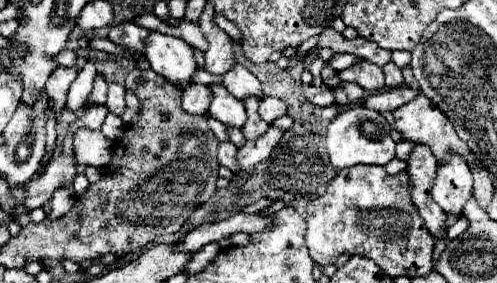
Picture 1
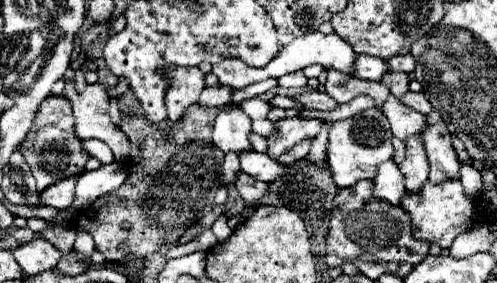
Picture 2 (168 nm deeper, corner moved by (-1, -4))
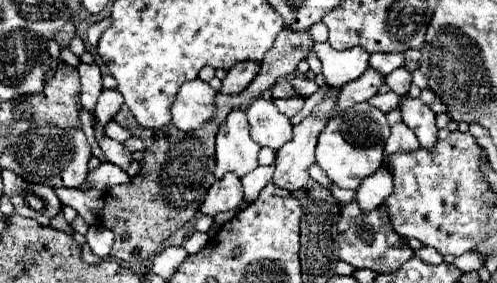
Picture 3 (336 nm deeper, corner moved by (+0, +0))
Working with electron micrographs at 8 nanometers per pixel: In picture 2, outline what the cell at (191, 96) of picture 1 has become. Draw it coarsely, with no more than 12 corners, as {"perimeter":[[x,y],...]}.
{"perimeter":[[205,87],[201,107],[223,107],[231,101],[231,87]]}

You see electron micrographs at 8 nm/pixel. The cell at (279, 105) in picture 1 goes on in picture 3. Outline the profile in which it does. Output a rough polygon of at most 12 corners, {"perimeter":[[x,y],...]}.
{"perimeter":[[302,97],[274,99],[274,105],[286,115],[294,117],[302,107]]}

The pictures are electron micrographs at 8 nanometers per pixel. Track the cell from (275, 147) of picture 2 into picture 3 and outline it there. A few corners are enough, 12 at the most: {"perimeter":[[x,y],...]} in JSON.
{"perimeter":[[380,71],[364,75],[340,89],[336,113],[368,101],[384,83]]}

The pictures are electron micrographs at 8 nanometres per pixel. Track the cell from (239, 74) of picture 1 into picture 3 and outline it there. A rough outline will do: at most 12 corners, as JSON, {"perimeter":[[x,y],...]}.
{"perimeter":[[256,99],[246,115],[258,145],[278,151],[292,139],[290,119]]}

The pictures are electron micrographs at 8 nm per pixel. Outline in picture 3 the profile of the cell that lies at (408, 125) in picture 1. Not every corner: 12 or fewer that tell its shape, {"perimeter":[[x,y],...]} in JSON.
{"perimeter":[[396,93],[374,95],[368,99],[372,107],[388,113],[398,109]]}

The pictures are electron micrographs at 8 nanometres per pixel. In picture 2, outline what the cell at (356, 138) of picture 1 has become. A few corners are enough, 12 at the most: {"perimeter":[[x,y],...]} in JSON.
{"perimeter":[[379,109],[329,131],[327,163],[339,189],[373,179],[393,159]]}

